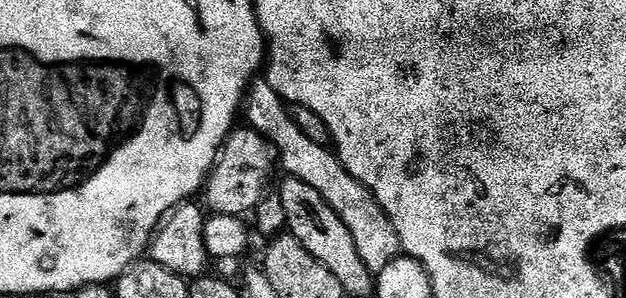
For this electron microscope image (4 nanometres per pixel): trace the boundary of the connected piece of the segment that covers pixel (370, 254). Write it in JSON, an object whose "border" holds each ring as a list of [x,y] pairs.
{"border":[[[257,79],[248,86],[246,100],[242,106],[242,117],[254,131],[262,134],[272,146],[275,156],[278,158],[278,165],[285,170],[287,176],[297,177],[302,183],[306,183],[306,187],[314,187],[314,191],[318,191],[318,195],[322,195],[322,199],[326,199],[326,203],[330,203],[330,207],[334,207],[334,215],[338,215],[338,219],[342,219],[342,223],[346,223],[346,228],[350,231],[350,236],[354,239],[354,247],[358,247],[358,255],[362,258],[362,263],[366,263],[366,267],[374,275],[380,274],[387,264],[391,263],[395,257],[401,256],[402,250],[400,240],[398,239],[398,231],[394,231],[394,223],[388,221],[388,216],[382,211],[382,207],[378,203],[378,199],[371,191],[369,191],[362,183],[358,183],[358,179],[354,179],[354,175],[350,175],[344,170],[344,165],[340,162],[340,158],[328,145],[319,145],[311,142],[310,139],[302,133],[298,123],[292,118],[289,106],[278,91],[274,91],[274,87],[270,87],[267,79]]]}

